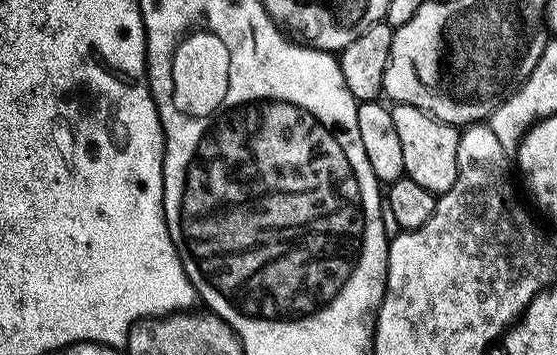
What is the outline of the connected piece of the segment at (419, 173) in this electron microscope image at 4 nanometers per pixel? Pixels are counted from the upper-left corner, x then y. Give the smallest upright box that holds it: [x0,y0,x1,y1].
[392,103,461,196]

